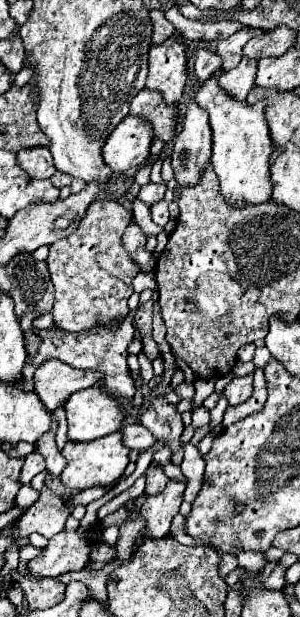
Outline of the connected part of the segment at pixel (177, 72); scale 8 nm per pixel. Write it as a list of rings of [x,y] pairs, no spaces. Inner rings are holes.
[[[172,36],[166,42],[158,44],[158,46],[150,46],[148,52],[148,78],[146,78],[146,90],[156,90],[164,96],[166,104],[176,104],[182,96],[186,84],[186,56],[184,56],[184,46],[182,42]]]

